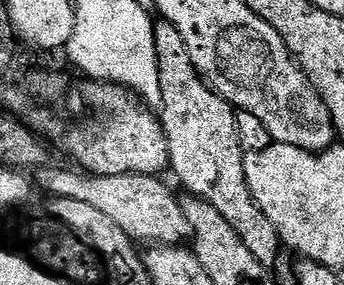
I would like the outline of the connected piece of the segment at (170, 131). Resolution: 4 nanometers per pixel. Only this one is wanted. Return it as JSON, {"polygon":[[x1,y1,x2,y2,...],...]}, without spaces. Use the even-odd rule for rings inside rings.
{"polygon":[[160,19,155,24,157,70,161,78,161,119,167,149,171,159,169,168,190,195,209,202,237,230,241,242,249,246,253,258,271,266,279,256,279,231,265,218,257,206,245,178,244,151,239,145,239,131,235,121,237,112,231,103,221,98,203,81,189,58,185,38,177,34,177,26]]}

